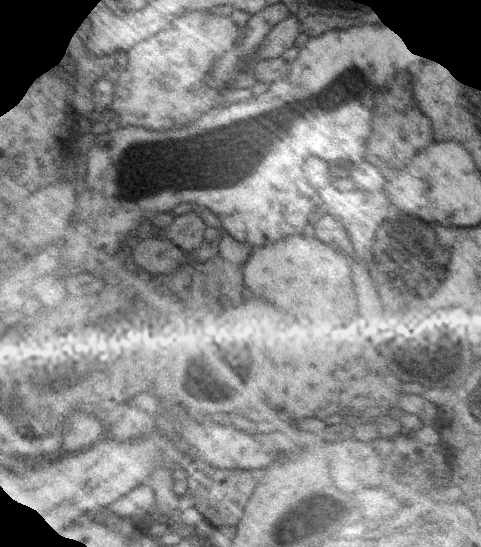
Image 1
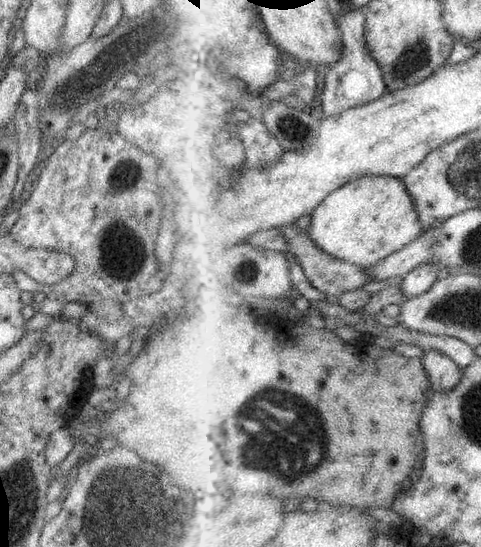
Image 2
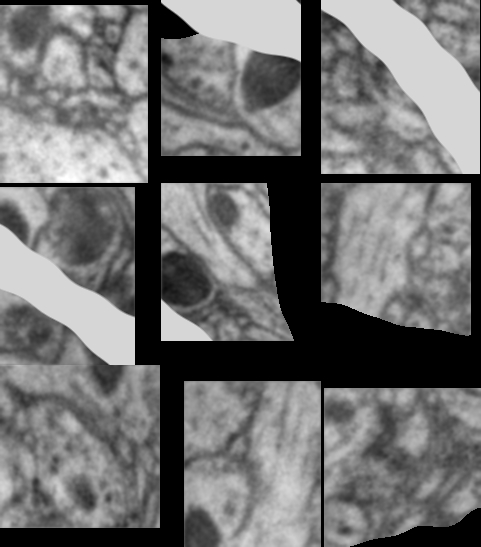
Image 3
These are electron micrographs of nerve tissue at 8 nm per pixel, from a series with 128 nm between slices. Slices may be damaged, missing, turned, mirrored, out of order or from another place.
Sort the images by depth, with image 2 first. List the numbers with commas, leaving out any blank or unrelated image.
2, 3, 1

